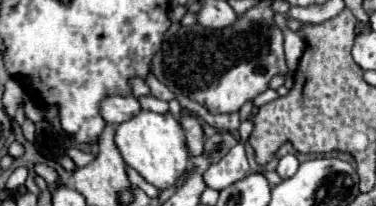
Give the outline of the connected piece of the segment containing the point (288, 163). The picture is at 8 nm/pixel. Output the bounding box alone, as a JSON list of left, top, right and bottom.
[276,154,300,178]

